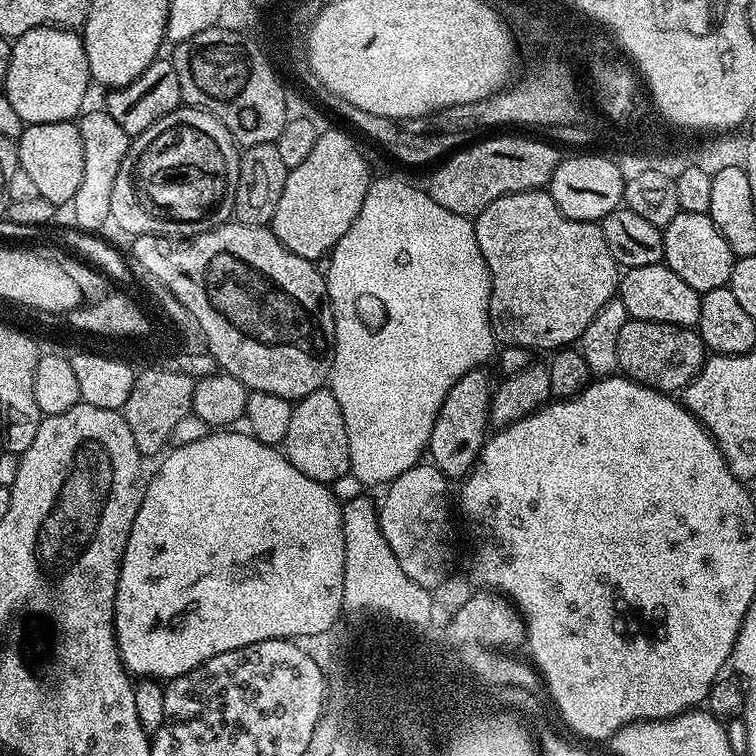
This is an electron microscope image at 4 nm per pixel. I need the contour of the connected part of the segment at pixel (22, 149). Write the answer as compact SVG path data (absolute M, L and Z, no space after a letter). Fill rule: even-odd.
M63 120L30 124L16 144L16 159L22 176L32 183L31 191L54 205L71 205L82 182L82 134L79 123Z

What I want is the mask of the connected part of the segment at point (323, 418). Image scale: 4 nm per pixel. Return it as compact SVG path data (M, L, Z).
M331 387L319 388L314 390L314 394L306 394L306 398L295 401L282 451L298 471L306 474L306 478L314 478L314 482L319 484L332 486L335 480L349 475L346 422L342 418L342 406L338 406L338 398L334 398Z

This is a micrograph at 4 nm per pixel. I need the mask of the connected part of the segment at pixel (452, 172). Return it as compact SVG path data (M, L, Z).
M508 134L493 135L496 136L493 140L478 142L470 148L463 147L449 155L444 160L446 162L434 170L437 171L426 184L428 195L446 210L459 216L475 218L500 196L509 196L511 192L547 189L554 170L561 162L561 153L556 153L551 143L543 144L528 136L504 135Z

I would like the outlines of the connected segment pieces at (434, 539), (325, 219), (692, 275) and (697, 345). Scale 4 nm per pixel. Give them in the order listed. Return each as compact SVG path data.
M430 462L418 463L392 480L385 489L386 496L383 502L380 502L378 506L380 529L390 550L394 551L394 556L398 559L402 572L415 585L422 586L426 590L428 584L436 584L444 576L444 570L450 562L450 551L456 544L450 518L447 483L449 484L447 476L434 464Z
M336 126L320 134L314 142L314 150L298 166L289 168L286 186L282 186L282 198L278 198L278 210L270 225L272 232L298 258L320 262L331 253L332 248L350 230L358 210L368 193L370 175L368 164L360 148Z
M680 212L663 228L664 234L664 259L667 264L686 286L690 286L698 293L709 292L715 288L725 287L732 273L733 254L730 246L726 246L726 238L714 226L711 216L707 212L690 214Z
M630 318L626 326L622 326L622 334L618 334L619 371L629 380L657 388L660 392L679 393L697 376L705 359L704 340L696 328Z

